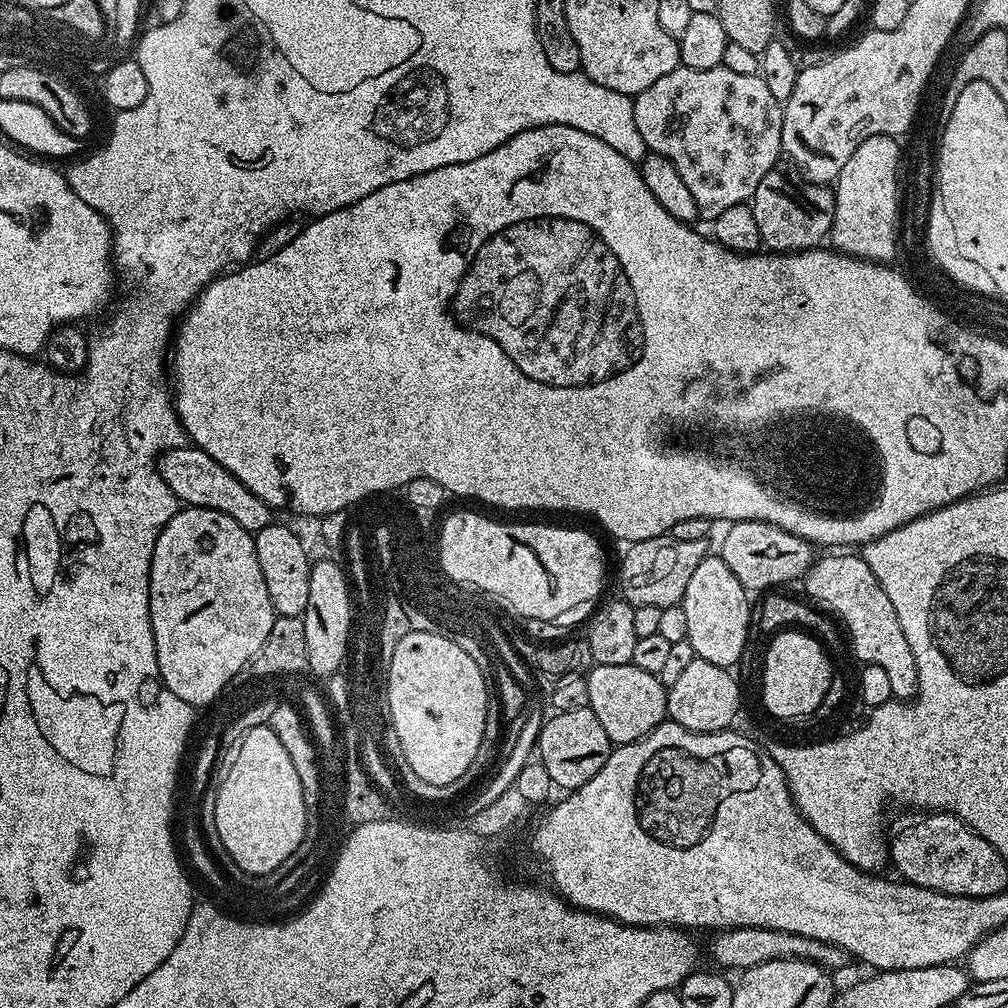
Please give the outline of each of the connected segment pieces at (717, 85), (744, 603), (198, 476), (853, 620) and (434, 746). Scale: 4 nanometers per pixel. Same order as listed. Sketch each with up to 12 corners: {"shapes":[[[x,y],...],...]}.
{"shapes":[[[681,66],[635,96],[705,221],[781,159],[759,74]],[[718,554],[682,607],[697,657],[731,669],[748,640],[749,589]],[[201,448],[158,471],[181,505],[222,510],[253,534],[273,509]],[[824,554],[809,601],[844,623],[859,663],[913,699],[918,666],[863,555]],[[410,631],[390,718],[423,782],[461,778],[490,699],[461,646]]]}

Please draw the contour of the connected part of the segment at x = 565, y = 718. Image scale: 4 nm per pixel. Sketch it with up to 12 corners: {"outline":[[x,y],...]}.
{"outline":[[591,708],[543,721],[538,758],[557,789],[602,770],[613,747]]}

